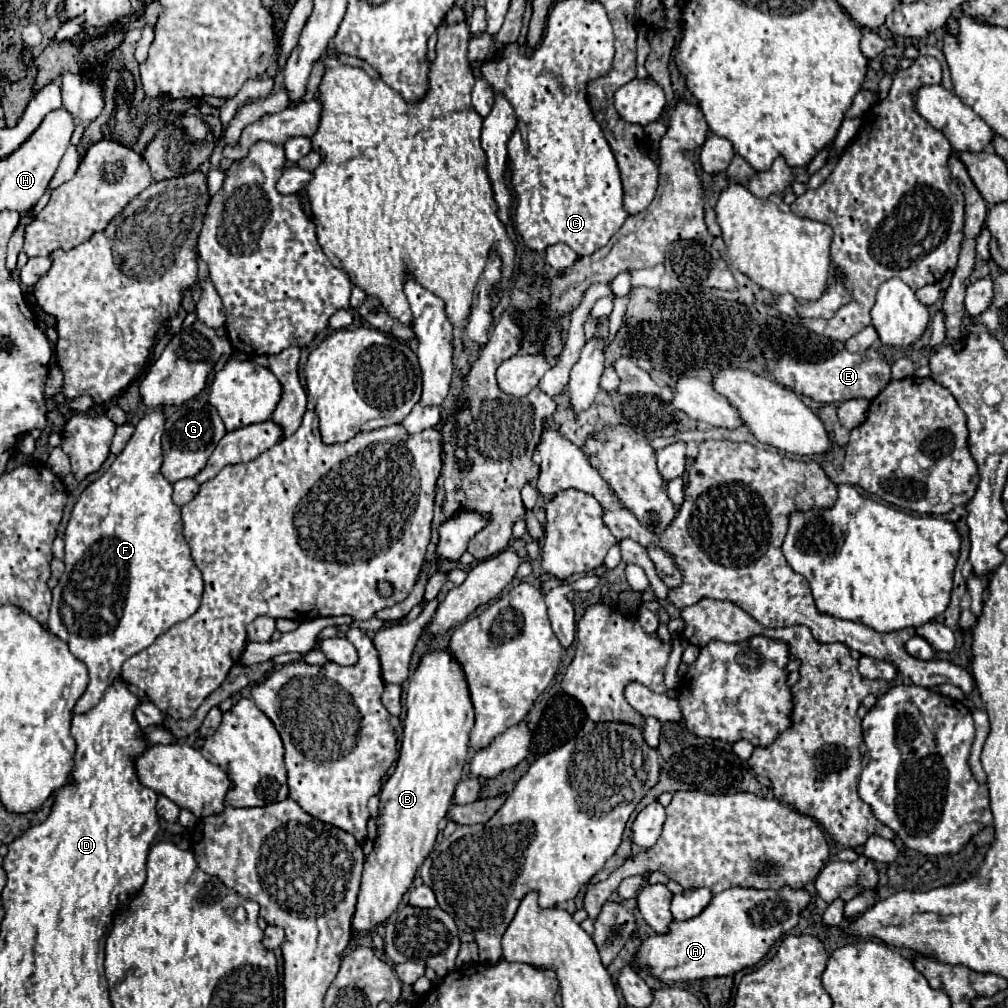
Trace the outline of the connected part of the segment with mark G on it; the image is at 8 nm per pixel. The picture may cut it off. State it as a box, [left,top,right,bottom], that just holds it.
[162,398,226,484]

